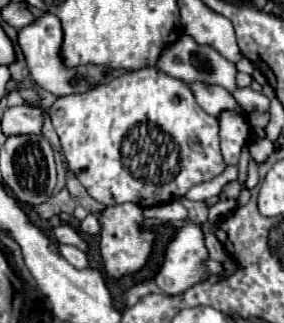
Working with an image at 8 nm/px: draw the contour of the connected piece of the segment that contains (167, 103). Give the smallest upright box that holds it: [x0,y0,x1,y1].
[48,68,226,208]

